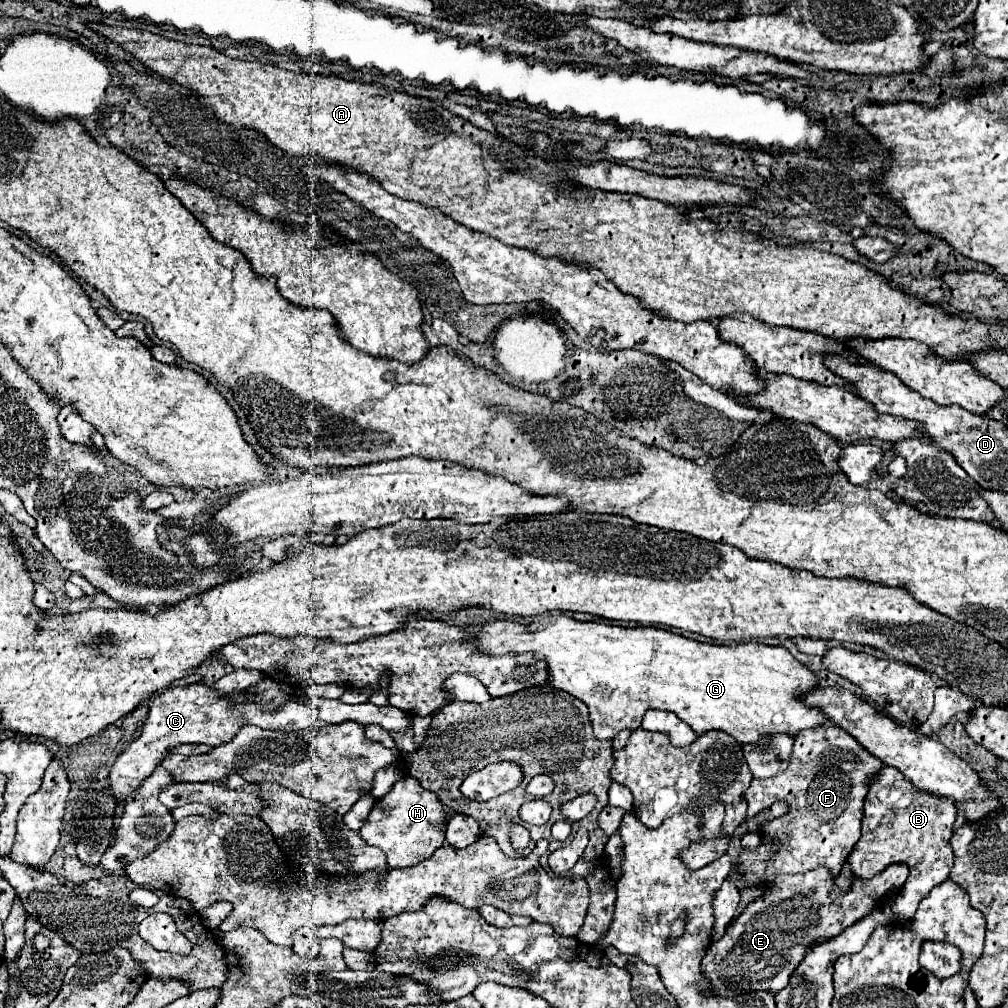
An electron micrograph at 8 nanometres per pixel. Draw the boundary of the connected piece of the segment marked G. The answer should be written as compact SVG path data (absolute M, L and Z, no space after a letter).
M547 612L529 624L519 624L515 620L493 620L481 624L469 622L463 630L471 632L471 642L487 656L533 652L539 660L545 660L549 684L587 704L593 732L601 740L613 738L623 728L639 728L641 718L649 708L675 712L695 730L695 734L723 730L741 744L757 744L759 738L771 734L797 736L801 728L831 724L819 708L805 706L805 696L817 688L819 674L793 658L785 646L755 642L719 646L697 642L663 628L621 628L601 622L579 622L561 612Z

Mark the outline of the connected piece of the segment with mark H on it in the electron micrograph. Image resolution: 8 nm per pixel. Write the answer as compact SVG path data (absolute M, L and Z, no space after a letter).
M405 776L403 780L395 782L383 798L377 800L361 826L359 836L367 844L383 850L389 868L407 868L421 860L427 860L437 848L443 846L445 826L447 822L443 818L439 798L433 792L421 788L417 778Z

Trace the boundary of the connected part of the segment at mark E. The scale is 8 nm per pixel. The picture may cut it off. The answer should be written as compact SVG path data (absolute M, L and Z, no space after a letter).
M889 864L871 880L853 876L849 892L845 892L841 900L833 900L831 894L837 876L833 876L829 868L819 866L805 874L777 874L763 884L763 896L755 896L755 900L727 924L725 934L709 946L703 956L703 974L721 996L737 996L753 990L779 992L813 944L835 938L847 926L867 916L887 892L903 888L907 876L907 864Z

